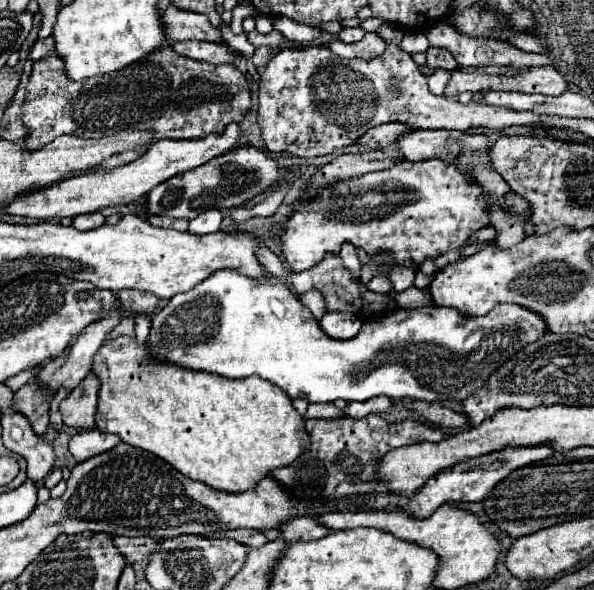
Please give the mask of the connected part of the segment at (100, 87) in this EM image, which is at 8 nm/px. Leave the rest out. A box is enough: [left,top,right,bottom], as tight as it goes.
[22,45,250,149]

